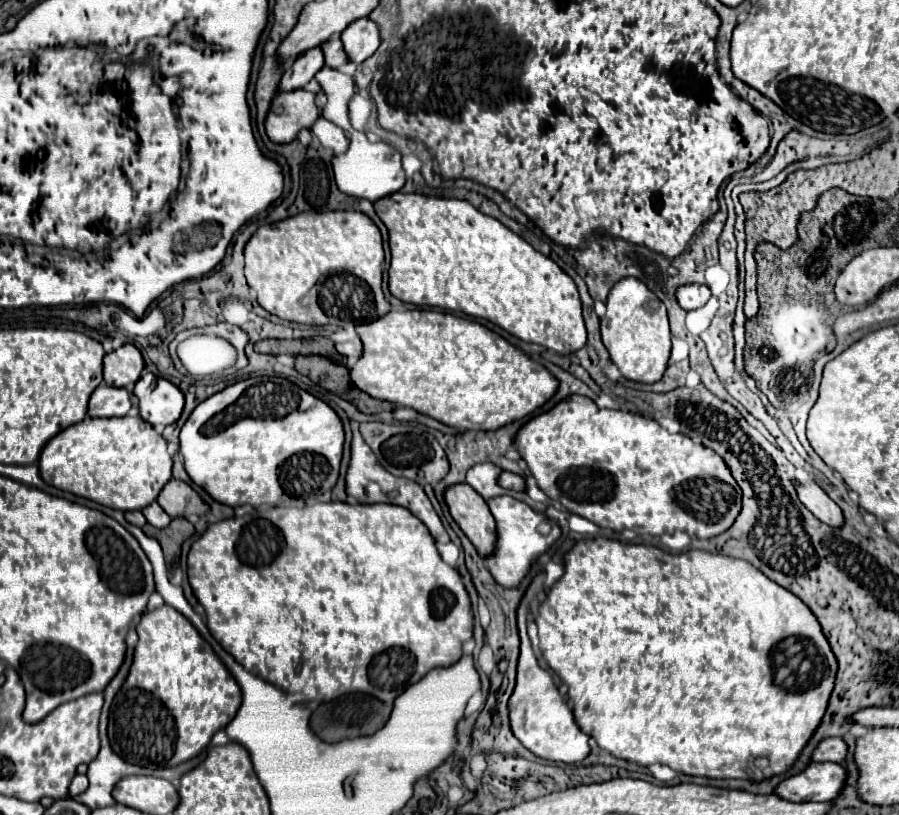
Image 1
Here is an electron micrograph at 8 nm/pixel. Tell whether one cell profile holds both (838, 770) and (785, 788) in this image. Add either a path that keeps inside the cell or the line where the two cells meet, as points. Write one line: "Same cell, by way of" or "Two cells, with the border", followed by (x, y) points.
Same cell, by way of (825, 773), (818, 786)

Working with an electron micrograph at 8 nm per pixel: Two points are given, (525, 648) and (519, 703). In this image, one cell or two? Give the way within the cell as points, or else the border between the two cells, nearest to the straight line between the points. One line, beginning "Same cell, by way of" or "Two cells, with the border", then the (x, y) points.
Same cell, by way of (522, 678)

